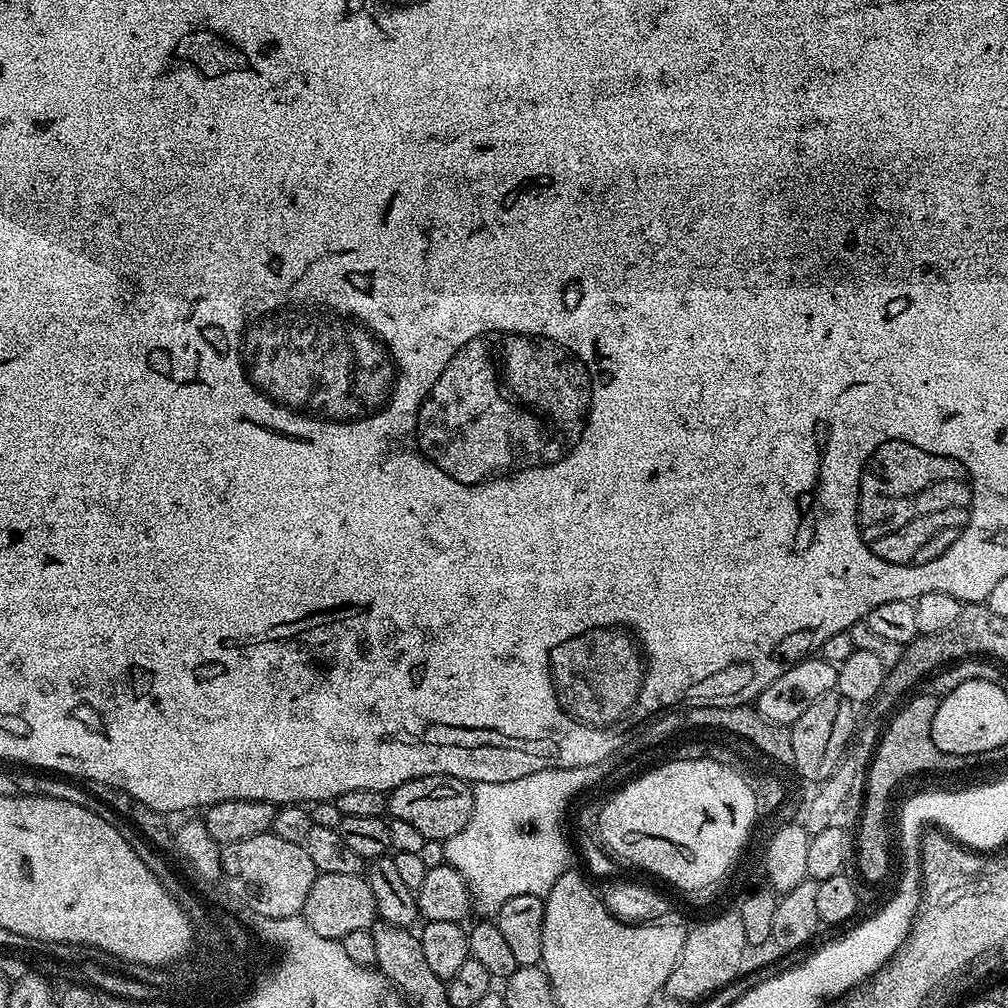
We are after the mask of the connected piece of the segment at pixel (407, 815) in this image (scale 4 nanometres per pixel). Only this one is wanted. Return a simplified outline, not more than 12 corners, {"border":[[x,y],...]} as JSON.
{"border":[[423,776],[387,793],[387,815],[446,841],[472,813],[472,788]]}

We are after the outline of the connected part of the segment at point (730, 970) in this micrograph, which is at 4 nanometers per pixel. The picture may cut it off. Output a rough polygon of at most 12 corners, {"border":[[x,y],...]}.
{"border":[[739,911],[688,932],[663,991],[699,1002],[741,975]]}

